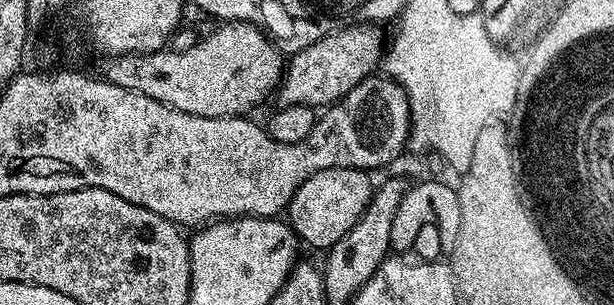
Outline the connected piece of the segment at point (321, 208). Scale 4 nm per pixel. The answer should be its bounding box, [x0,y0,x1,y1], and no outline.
[287,168,374,250]

